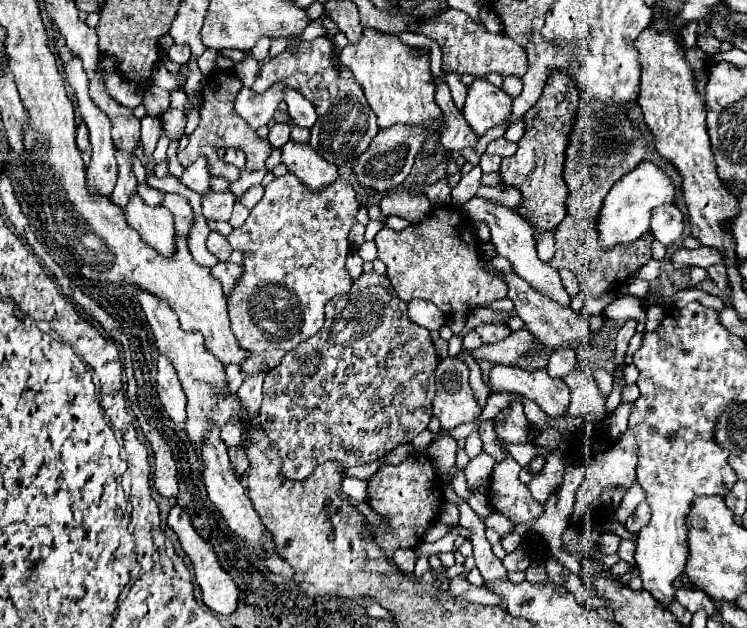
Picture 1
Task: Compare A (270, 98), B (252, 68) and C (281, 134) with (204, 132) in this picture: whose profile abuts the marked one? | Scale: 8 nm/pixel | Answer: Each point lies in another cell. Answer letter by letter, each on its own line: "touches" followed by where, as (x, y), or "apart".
A: touches (239, 114)
B: touches (238, 77)
C: touches (269, 143)

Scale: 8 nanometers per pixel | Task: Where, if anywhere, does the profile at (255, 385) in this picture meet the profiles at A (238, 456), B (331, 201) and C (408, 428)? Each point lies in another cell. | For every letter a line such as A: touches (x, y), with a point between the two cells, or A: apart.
A: apart
B: touches (257, 374)
C: touches (262, 393)

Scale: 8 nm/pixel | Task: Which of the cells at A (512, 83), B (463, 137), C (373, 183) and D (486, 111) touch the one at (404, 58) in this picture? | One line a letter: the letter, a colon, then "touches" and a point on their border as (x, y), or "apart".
A: apart
B: touches (435, 100)
C: touches (411, 126)
D: apart

